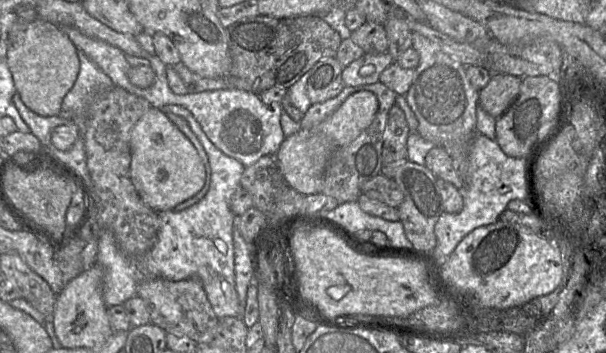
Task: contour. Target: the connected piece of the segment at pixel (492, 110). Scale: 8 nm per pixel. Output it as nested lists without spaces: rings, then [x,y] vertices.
[[[492,73],[486,86],[478,91],[478,104],[493,118],[497,119],[508,110],[517,98],[521,79],[503,73]]]

